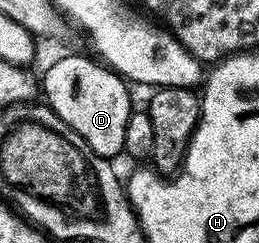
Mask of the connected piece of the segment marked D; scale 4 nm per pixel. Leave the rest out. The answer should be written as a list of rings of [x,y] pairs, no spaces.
[[[68,54],[65,58],[60,58],[57,62],[52,62],[48,66],[48,71],[44,74],[44,82],[42,78],[42,94],[45,94],[46,104],[66,123],[70,128],[74,128],[74,132],[78,132],[78,136],[82,136],[82,140],[86,140],[86,144],[94,153],[109,160],[115,159],[115,154],[118,155],[123,151],[124,141],[126,140],[126,120],[134,113],[134,106],[132,106],[132,98],[128,95],[130,89],[129,83],[121,78],[115,70],[109,70],[107,66],[101,64],[95,57],[83,58],[80,54]]]

